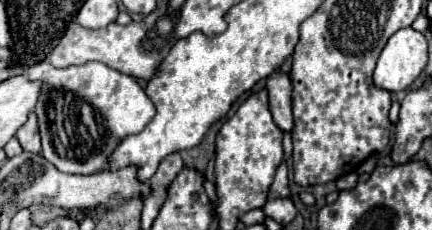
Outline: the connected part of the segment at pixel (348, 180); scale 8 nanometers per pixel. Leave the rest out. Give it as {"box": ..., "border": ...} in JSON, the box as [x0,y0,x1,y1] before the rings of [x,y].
{"box":[335,172,359,191],"border":[[[352,172],[336,179],[335,184],[337,190],[342,191],[346,189],[352,189],[357,185],[358,181],[359,181],[358,174]]]}

